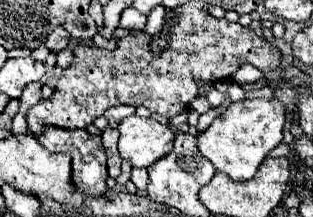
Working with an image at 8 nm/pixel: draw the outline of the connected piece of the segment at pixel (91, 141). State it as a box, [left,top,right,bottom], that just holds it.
[37,127,107,195]

